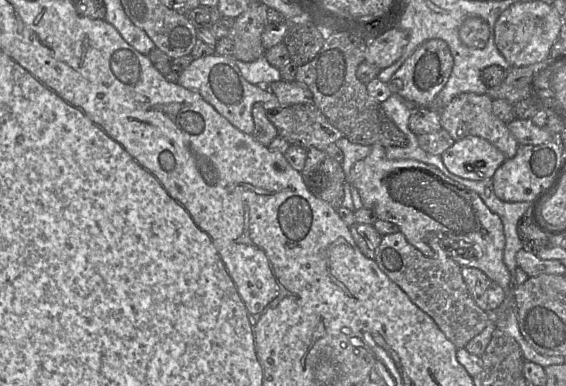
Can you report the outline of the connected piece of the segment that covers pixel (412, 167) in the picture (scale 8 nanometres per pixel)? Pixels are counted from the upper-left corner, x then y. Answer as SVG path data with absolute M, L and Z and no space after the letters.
M371 147L371 153L364 159L362 160L359 160L357 161L353 167L351 168L350 170L350 173L346 176L346 183L348 183L350 186L356 188L359 192L359 195L360 195L360 198L362 200L362 203L363 203L363 207L366 208L366 209L369 209L371 210L376 216L377 216L377 219L380 219L380 220L383 220L383 221L388 221L388 222L391 222L393 224L396 224L398 227L399 227L399 230L400 232L405 236L407 242L409 244L411 244L412 246L414 246L417 250L419 250L424 256L428 257L428 258L437 258L437 254L429 247L429 241L431 240L434 240L434 236L437 235L441 238L441 236L446 236L446 237L449 237L451 240L453 240L455 243L458 244L458 249L461 249L463 251L461 252L455 252L455 250L452 249L452 258L453 260L462 268L462 267L472 267L472 268L478 268L480 269L492 282L495 282L497 283L499 286L501 286L504 291L505 291L505 298L506 298L506 293L512 293L511 291L511 274L507 268L507 266L505 265L504 261L503 261L503 252L504 252L504 247L505 247L505 236L504 236L504 231L503 231L503 224L502 224L502 221L500 219L500 217L496 214L496 213L493 213L485 204L484 202L481 200L481 198L479 197L479 195L470 190L470 189L467 189L465 186L447 178L446 176L444 176L435 166L432 166L432 165L428 165L426 163L423 163L423 162L420 162L420 161L417 161L417 160L412 160L412 159L407 159L407 160L389 160L386 158L385 156L385 149L382 148L382 147Z

